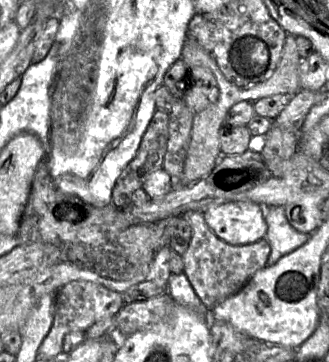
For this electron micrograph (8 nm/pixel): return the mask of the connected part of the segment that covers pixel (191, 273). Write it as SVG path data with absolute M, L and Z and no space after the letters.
M201 211L181 215L192 229L186 252L181 255L184 274L197 296L210 311L219 303L238 293L261 268L266 266L271 248L266 238L248 245L231 245L218 238L207 226Z

